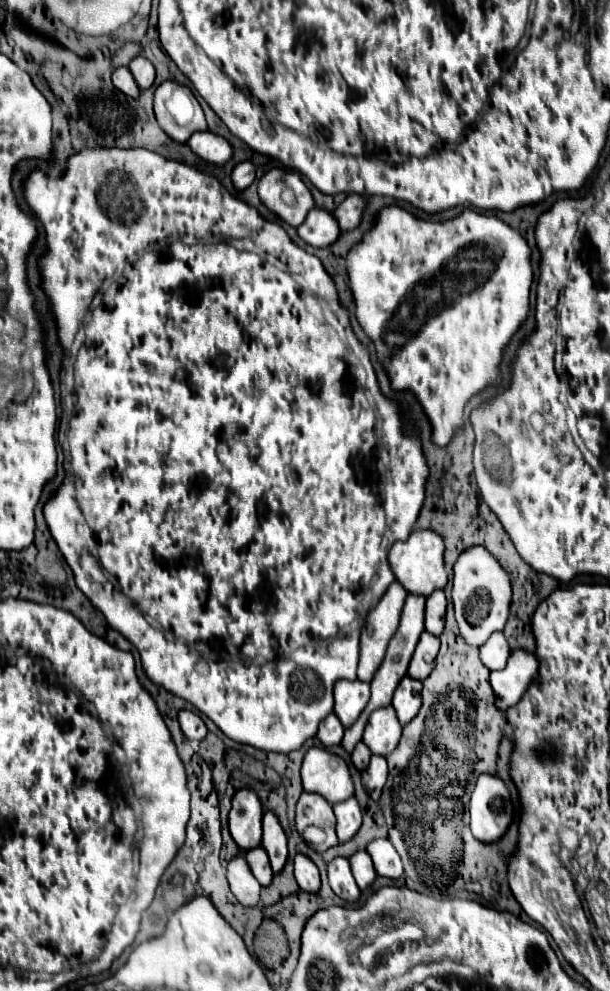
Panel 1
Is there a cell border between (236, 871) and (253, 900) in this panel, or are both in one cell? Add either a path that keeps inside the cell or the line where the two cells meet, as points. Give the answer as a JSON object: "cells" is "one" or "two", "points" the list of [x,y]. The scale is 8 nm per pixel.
{"cells":"one","points":[[251,886]]}

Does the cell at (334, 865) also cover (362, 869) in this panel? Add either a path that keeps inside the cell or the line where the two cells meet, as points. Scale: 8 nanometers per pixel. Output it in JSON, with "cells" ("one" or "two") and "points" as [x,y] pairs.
{"cells":"two","points":[[349,859],[350,869],[353,873],[353,876],[355,877],[355,882],[357,882],[357,886],[359,886],[360,891],[362,891]]}

